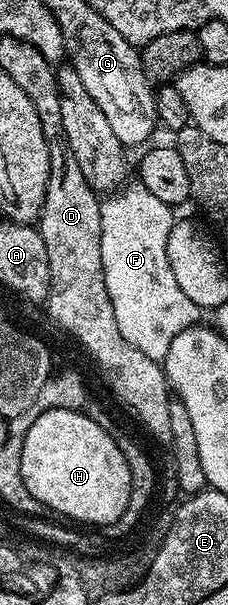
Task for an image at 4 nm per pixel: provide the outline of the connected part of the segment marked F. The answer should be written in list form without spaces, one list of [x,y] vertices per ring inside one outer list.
[[[143,185],[128,186],[110,193],[106,197],[109,199],[101,202],[103,276],[127,344],[135,344],[143,356],[164,363],[171,340],[188,326],[198,325],[203,311],[187,300],[167,260],[167,236],[175,221],[174,207],[151,196]]]

